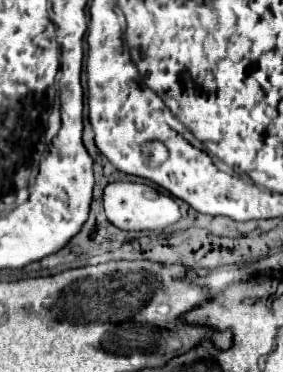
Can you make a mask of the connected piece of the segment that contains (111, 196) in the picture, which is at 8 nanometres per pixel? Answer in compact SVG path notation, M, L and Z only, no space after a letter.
M116 181L104 189L104 213L108 221L122 231L146 231L146 229L164 229L180 219L180 209L176 201L150 185Z

